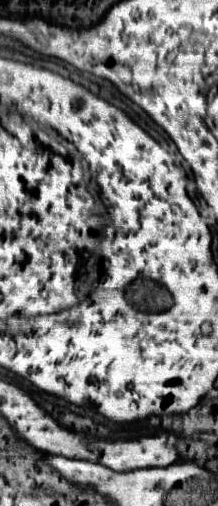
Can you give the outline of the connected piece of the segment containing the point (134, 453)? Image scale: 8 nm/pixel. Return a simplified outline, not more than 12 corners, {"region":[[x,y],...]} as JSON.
{"region":[[163,438],[103,440],[99,462],[115,472],[169,466]]}

